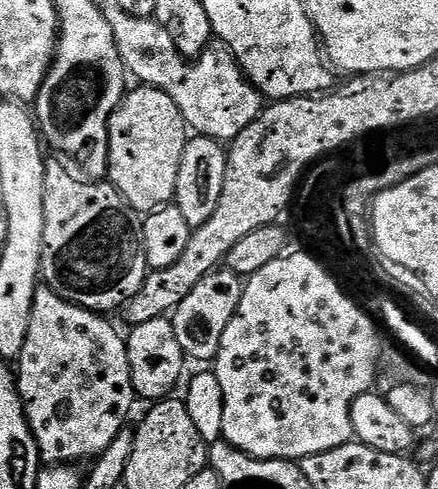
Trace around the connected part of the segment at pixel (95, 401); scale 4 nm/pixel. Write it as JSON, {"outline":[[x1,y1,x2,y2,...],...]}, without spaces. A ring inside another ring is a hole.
{"outline":[[40,285,35,290,33,297,33,313,29,317,29,333,25,337,25,345,17,360,17,382,19,385,19,395,23,398,23,408,27,414,27,420,31,426,33,437,37,441,39,458,47,465,71,465,75,459,94,460,102,451,109,449,113,437,117,437,128,426,127,418,131,415,131,406,137,403,137,396,133,389,133,381,129,373,129,357,127,356,127,340,119,331,110,323,110,318,102,314,86,311,83,307,77,306,76,303,70,303,62,299,56,291,51,290,46,285]]}

